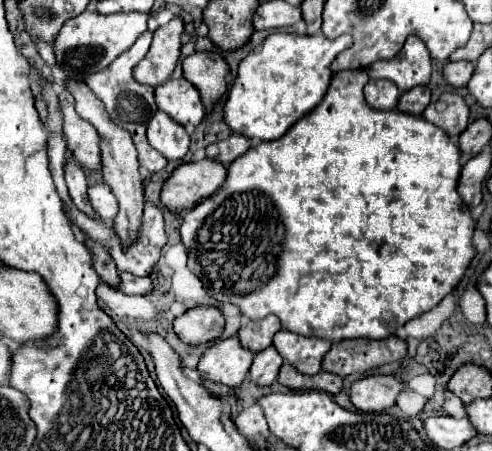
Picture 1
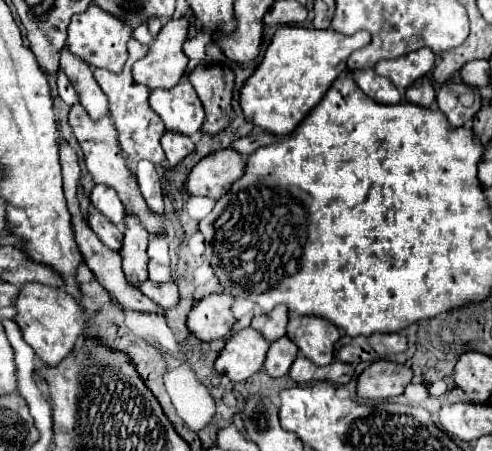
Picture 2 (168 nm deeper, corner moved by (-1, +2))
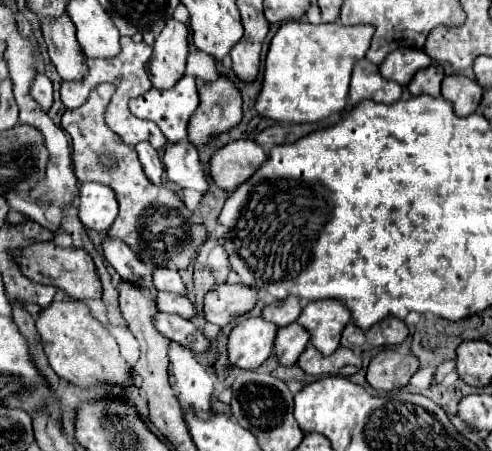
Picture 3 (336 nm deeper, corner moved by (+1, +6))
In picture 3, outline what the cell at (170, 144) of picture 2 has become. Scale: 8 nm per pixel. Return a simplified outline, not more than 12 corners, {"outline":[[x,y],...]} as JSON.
{"outline":[[192,142],[164,148],[168,178],[180,188],[208,192]]}

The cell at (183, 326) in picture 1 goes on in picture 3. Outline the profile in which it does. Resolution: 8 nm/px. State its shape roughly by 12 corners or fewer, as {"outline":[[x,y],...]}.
{"outline":[[220,284],[204,296],[204,318],[220,328],[250,312],[256,290]]}

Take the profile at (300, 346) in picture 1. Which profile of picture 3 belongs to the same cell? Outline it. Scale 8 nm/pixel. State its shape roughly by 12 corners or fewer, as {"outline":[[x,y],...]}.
{"outline":[[334,300],[308,302],[296,322],[330,356],[350,322]]}

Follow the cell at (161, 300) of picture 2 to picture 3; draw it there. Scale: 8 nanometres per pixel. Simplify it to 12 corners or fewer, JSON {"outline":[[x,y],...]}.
{"outline":[[158,292],[156,308],[162,312],[194,316],[186,296]]}

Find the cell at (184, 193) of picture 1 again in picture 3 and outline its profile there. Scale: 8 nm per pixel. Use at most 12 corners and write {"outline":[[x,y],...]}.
{"outline":[[254,140],[214,152],[208,172],[218,188],[246,182],[266,152]]}

